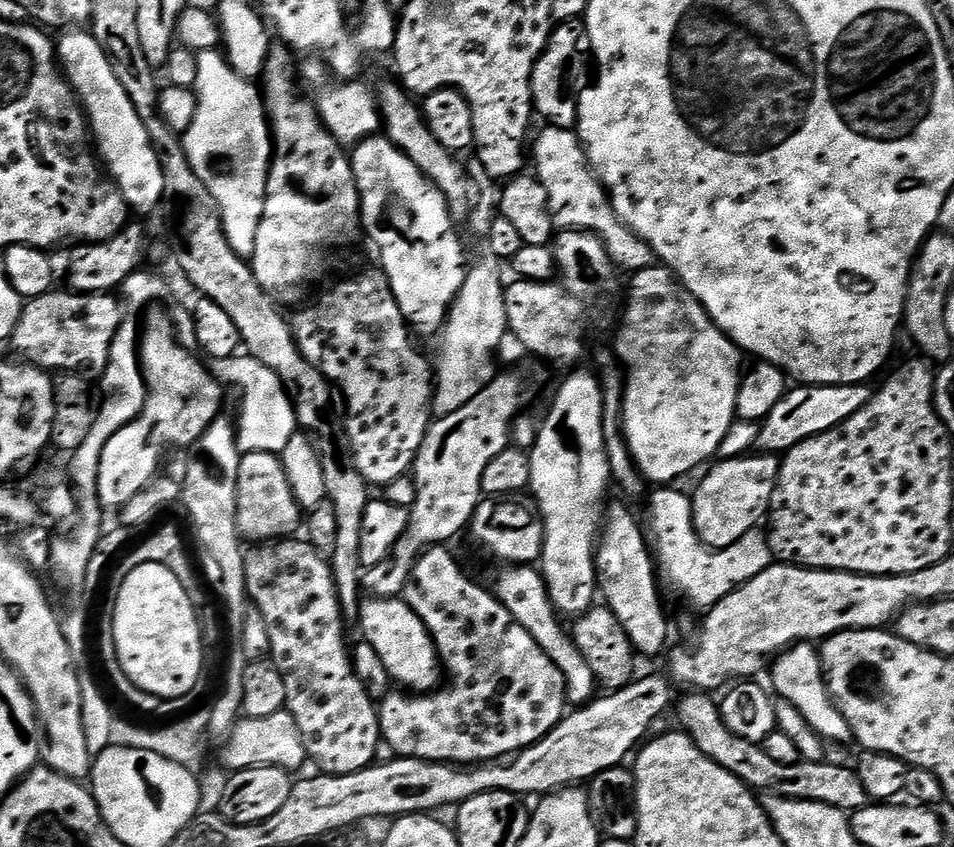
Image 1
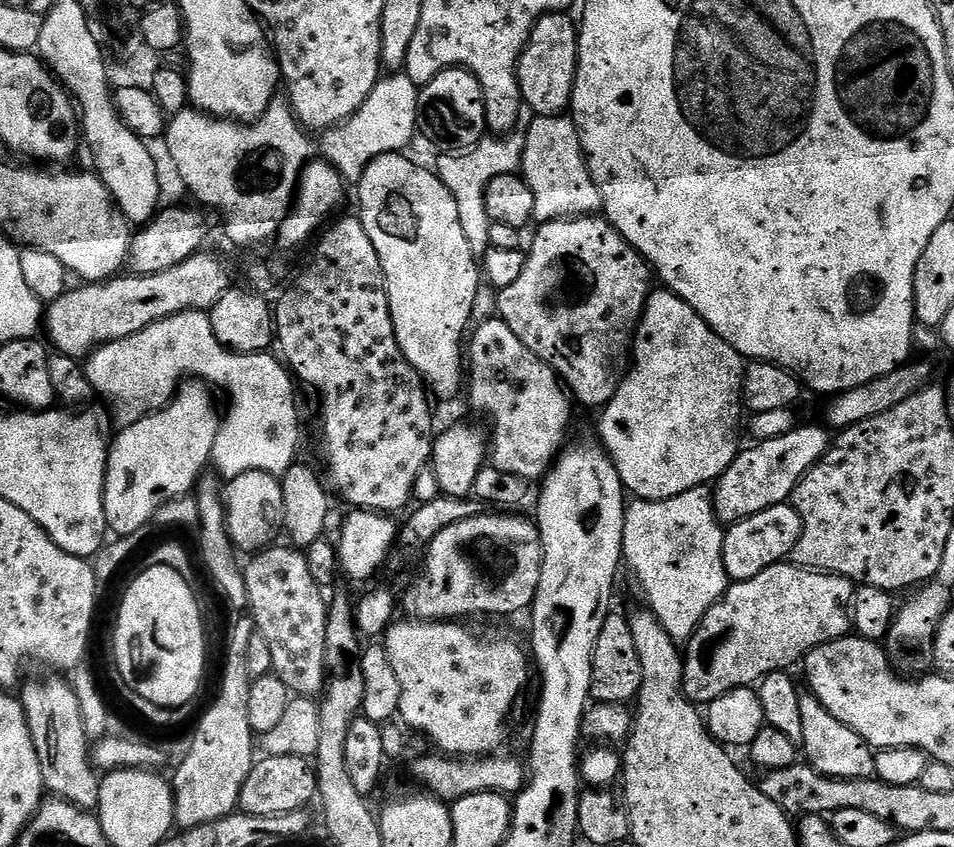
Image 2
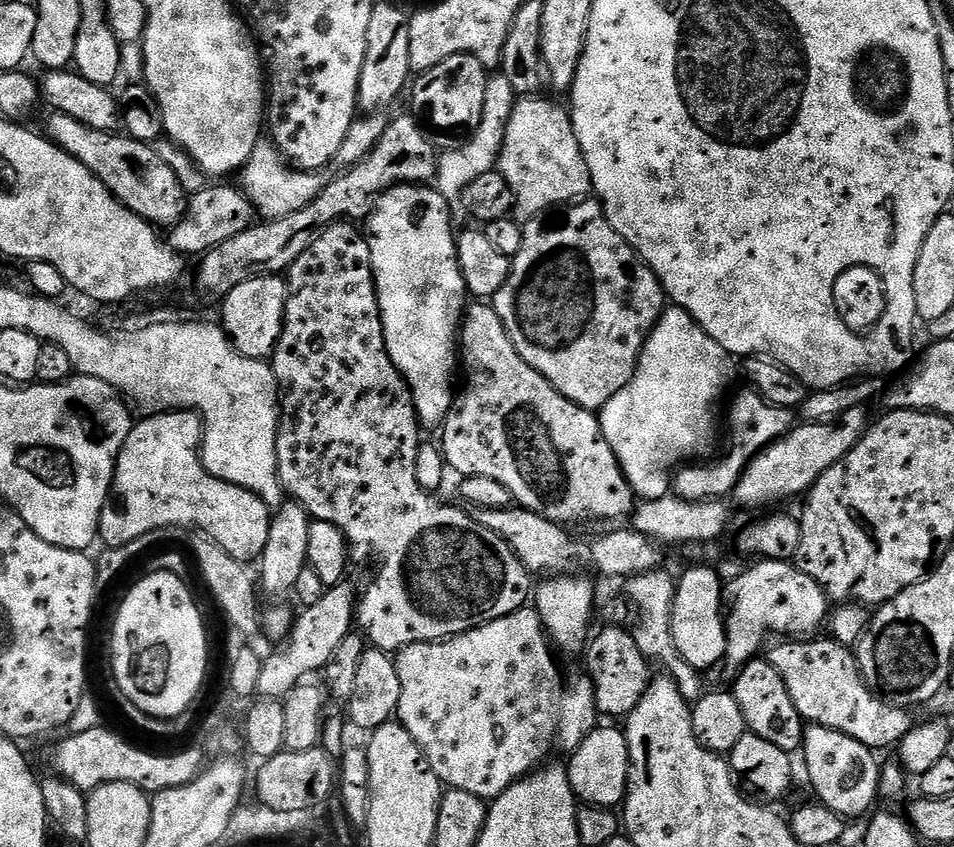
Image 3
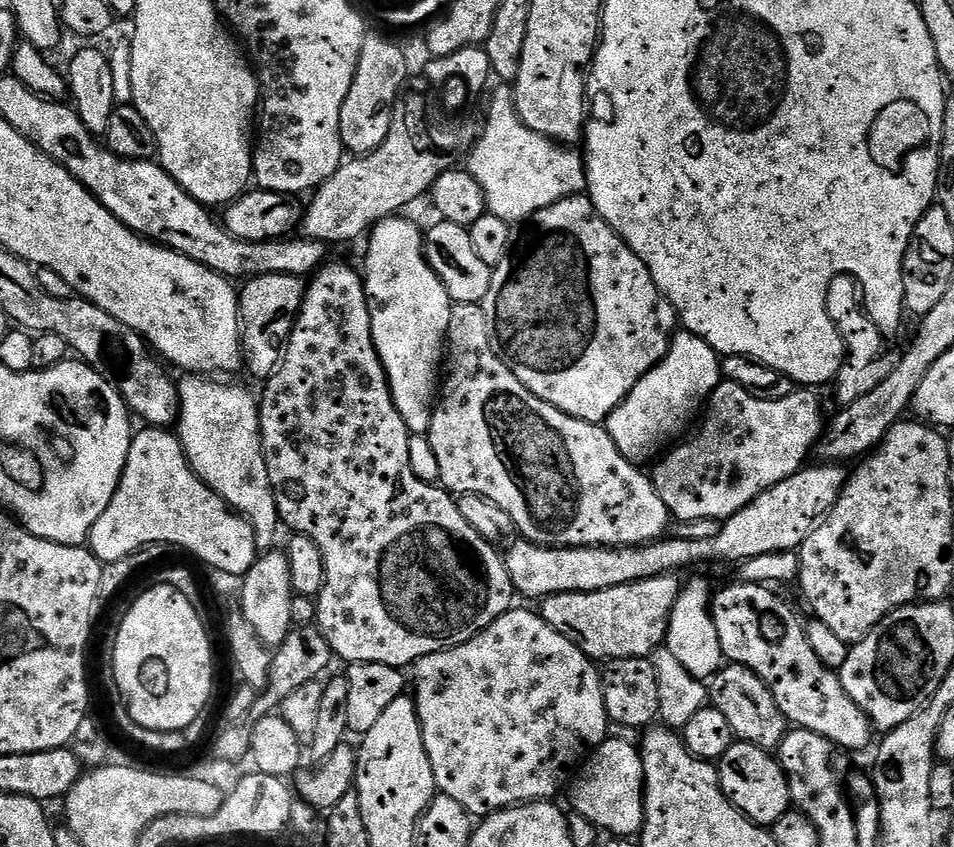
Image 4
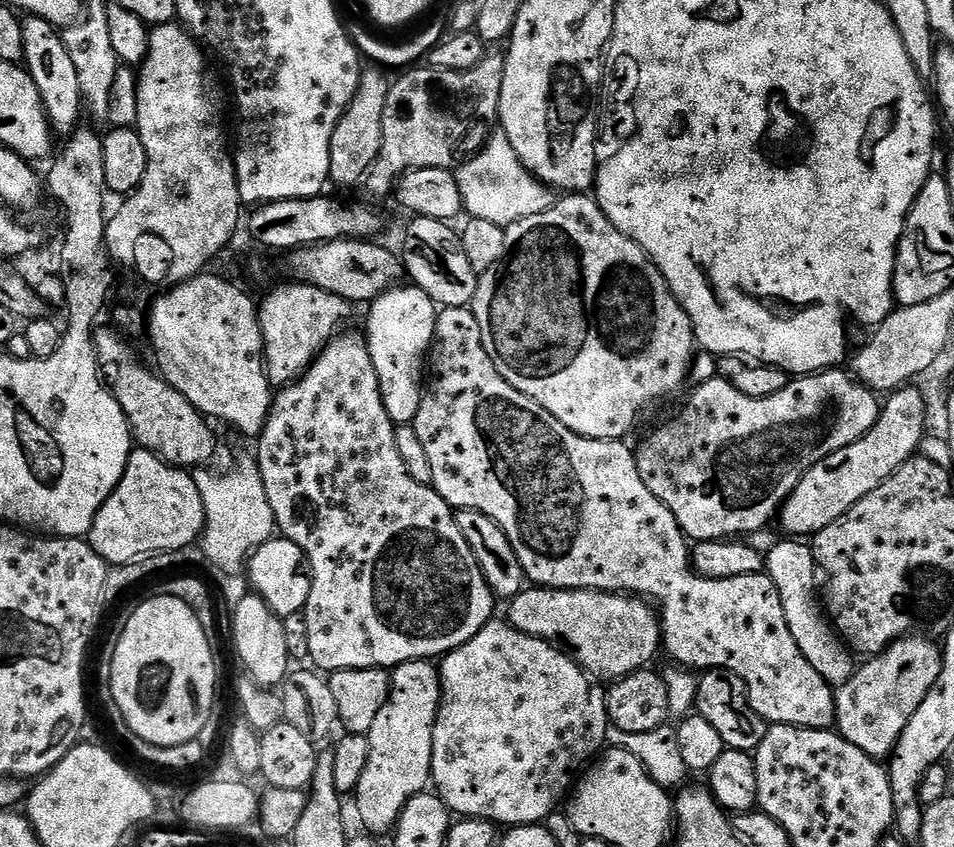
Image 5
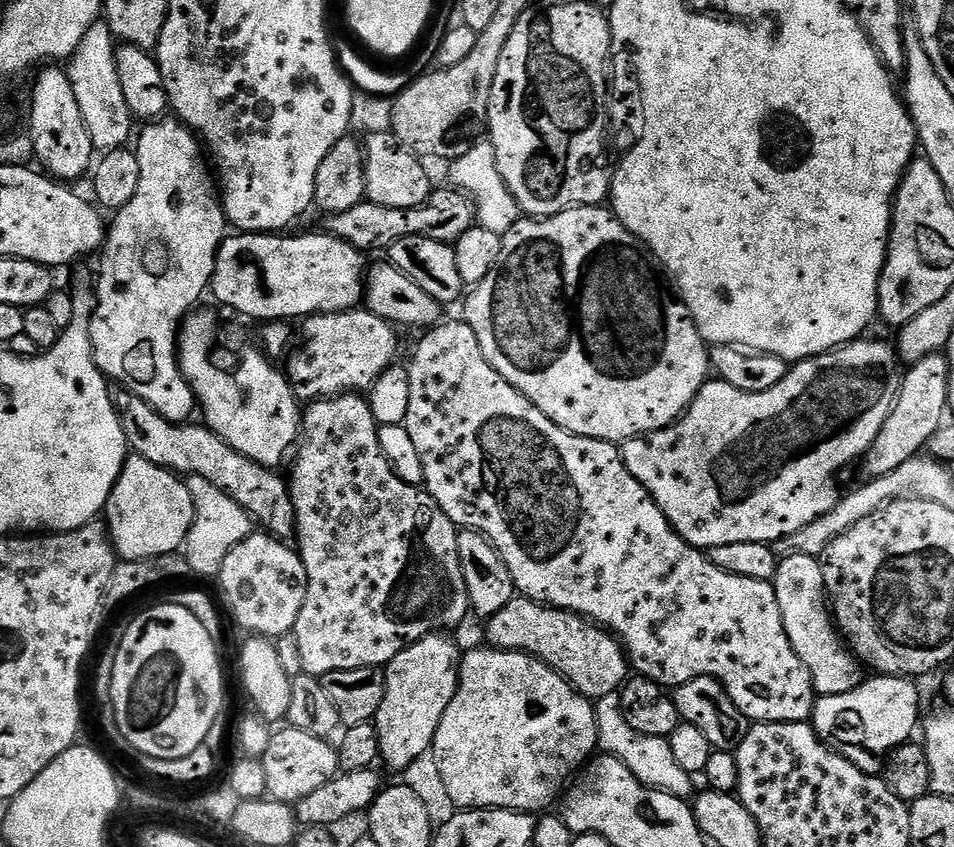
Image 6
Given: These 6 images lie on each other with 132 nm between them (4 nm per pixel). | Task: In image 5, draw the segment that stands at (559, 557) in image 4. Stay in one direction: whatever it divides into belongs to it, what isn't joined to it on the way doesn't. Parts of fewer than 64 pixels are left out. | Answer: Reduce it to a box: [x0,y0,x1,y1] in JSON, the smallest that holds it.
[778,386,926,538]

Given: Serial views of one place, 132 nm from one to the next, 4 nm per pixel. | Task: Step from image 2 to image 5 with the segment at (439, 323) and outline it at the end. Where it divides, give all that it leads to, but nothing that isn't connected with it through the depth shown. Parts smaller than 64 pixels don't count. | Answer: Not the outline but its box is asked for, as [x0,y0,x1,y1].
[366,286,438,424]

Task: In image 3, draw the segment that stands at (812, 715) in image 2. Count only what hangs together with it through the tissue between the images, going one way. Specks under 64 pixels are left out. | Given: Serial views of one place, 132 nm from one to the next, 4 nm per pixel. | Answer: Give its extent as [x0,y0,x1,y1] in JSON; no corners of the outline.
[803,724,882,818]

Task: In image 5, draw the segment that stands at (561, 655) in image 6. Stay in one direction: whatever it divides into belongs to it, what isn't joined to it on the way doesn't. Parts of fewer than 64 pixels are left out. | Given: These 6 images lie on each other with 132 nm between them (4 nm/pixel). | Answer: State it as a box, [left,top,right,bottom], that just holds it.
[507,586,662,682]

